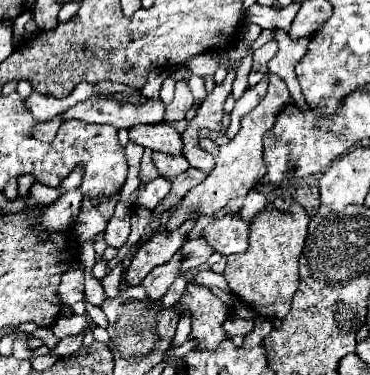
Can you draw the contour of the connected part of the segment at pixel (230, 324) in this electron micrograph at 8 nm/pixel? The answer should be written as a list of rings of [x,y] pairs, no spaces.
[[[237,316],[227,318],[227,322],[223,322],[223,330],[225,330],[227,338],[233,338],[237,334],[245,336],[245,334],[249,334],[253,330],[253,326],[255,326],[253,320],[243,320],[243,318],[237,318]]]

